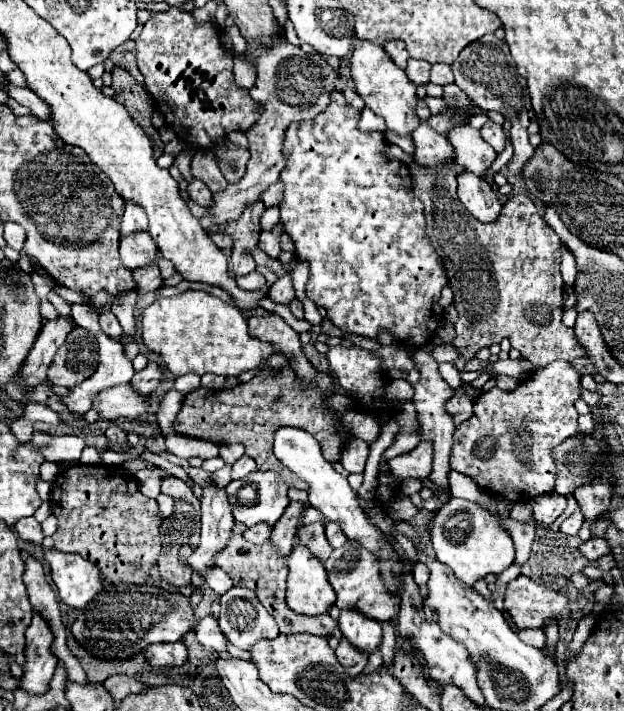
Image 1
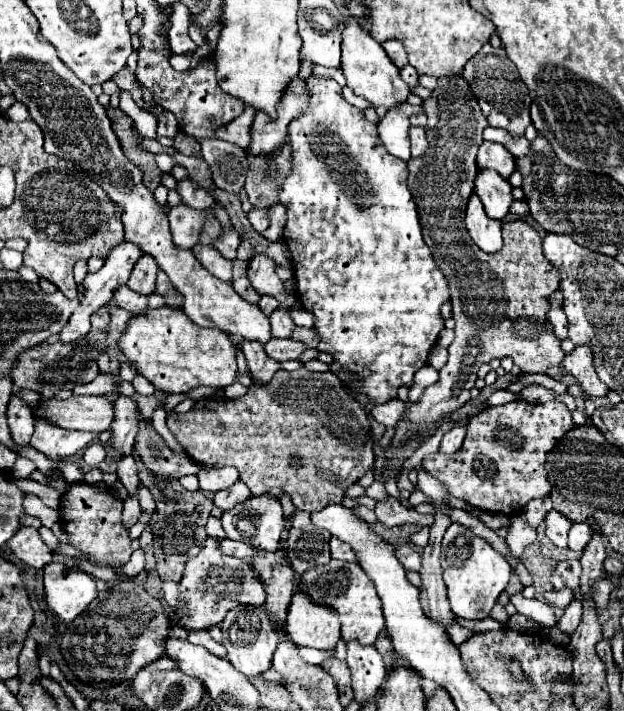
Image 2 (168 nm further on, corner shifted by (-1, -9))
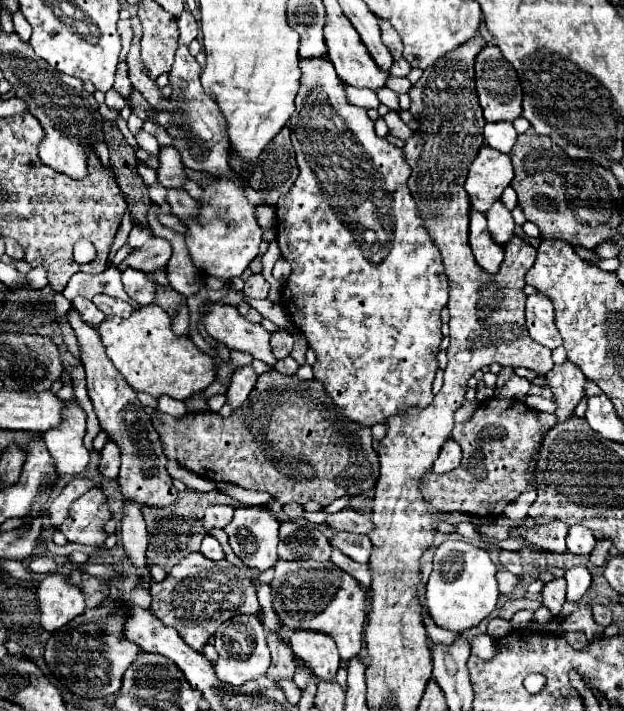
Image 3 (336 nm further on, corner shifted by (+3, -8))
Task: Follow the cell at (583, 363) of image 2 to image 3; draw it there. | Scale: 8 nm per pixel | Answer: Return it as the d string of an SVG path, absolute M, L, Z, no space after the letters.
M572 361L554 365L552 371L546 373L546 385L552 389L558 403L558 421L564 421L574 413L578 401L584 397L586 381L586 375L580 373L578 365L574 365Z

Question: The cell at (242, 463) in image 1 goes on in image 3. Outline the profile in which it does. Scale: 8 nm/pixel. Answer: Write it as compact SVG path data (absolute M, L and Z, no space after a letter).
M212 505L204 513L204 531L208 533L210 527L226 527L232 519L234 507L232 505Z

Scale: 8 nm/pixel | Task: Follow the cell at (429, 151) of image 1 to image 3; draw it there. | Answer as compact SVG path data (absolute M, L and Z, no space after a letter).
M388 111L388 113L384 115L384 121L386 121L386 125L388 125L388 131L390 131L394 137L402 139L402 141L408 141L408 139L414 135L414 131L404 125L404 121L398 117L396 111Z

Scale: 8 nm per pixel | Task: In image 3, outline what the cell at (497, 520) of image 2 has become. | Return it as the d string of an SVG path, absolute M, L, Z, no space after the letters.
M548 523L548 525L519 527L511 530L509 537L522 537L532 541L534 545L546 549L546 551L564 553L566 551L566 533L568 533L568 525L564 525L564 523Z

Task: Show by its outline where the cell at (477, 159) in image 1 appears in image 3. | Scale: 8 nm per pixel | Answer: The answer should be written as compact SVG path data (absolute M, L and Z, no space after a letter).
M496 199L492 203L492 207L486 211L486 219L488 219L488 231L492 233L492 239L498 245L504 245L506 241L510 241L510 237L514 235L516 223L510 211L506 209L506 205L502 203L502 199Z

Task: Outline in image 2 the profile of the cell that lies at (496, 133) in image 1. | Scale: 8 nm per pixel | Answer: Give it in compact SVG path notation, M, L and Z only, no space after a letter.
M484 142L478 150L478 166L480 170L494 170L508 180L514 172L514 156L502 144Z

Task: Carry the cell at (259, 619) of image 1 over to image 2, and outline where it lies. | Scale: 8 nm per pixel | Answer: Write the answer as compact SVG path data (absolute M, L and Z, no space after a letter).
M262 608L254 610L230 610L224 618L222 628L222 644L228 650L228 660L246 676L258 676L270 670L270 660L274 656L274 650L278 646L278 636L274 628L270 626L270 620Z

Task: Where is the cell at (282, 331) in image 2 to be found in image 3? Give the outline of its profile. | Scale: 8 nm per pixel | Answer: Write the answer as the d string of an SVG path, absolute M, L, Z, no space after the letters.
M278 329L276 333L272 333L270 347L272 347L272 353L276 359L288 357L292 351L292 335L286 329Z

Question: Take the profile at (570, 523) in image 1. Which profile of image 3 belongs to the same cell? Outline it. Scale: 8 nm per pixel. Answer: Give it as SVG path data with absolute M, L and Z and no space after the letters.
M572 525L566 541L568 541L568 551L576 553L576 555L590 555L596 545L596 539L590 533L590 529L586 529L582 525Z

